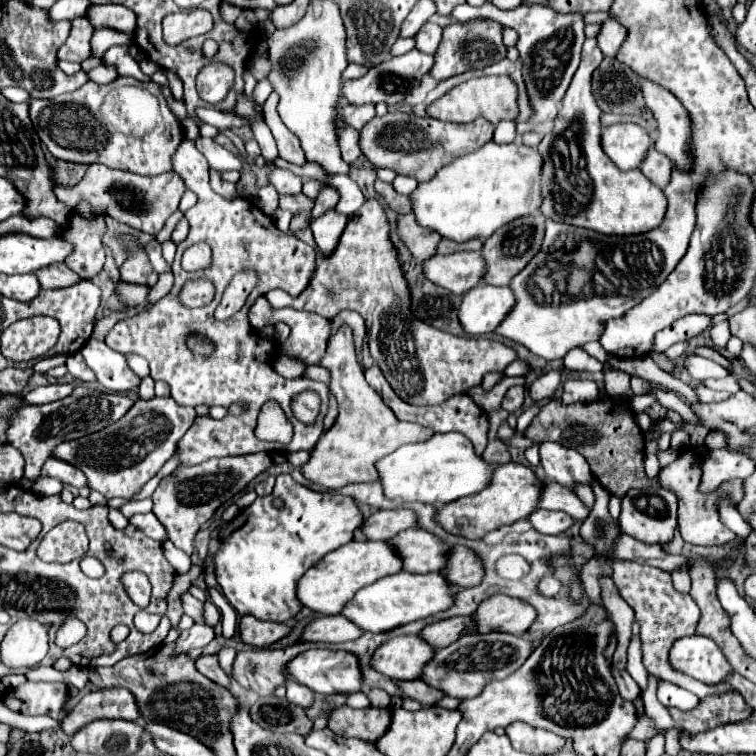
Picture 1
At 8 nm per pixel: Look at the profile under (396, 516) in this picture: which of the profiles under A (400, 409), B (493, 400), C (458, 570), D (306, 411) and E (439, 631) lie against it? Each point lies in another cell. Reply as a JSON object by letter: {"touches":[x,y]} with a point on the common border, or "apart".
{"A":"apart","B":"apart","C":"apart","D":"apart","E":"apart"}

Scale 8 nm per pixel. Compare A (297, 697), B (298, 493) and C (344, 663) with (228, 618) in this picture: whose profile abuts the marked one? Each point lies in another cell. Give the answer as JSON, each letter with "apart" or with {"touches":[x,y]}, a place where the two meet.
{"A":"apart","B":{"touches":[230,604]},"C":"apart"}

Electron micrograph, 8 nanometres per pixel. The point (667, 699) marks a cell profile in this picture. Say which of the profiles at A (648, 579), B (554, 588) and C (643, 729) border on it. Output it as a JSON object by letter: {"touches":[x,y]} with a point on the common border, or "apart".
{"A":{"touches":[680,686]},"B":"apart","C":"apart"}

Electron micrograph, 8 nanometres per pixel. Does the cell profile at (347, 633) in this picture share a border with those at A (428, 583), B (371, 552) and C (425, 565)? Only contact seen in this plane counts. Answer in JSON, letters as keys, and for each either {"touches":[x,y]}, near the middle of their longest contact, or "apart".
{"A":{"touches":[352,622]},"B":{"touches":[328,615]},"C":"apart"}

